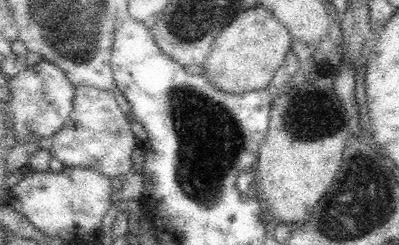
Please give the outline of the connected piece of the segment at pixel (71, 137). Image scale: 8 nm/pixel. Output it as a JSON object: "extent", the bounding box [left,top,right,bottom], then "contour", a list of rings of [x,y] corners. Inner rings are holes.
{"extent":[46,85,137,181],"contour":[[[79,85],[75,87],[73,97],[72,117],[64,122],[58,133],[46,143],[51,157],[56,157],[66,167],[83,167],[84,169],[94,169],[106,175],[110,180],[116,177],[124,181],[124,177],[132,168],[132,151],[137,147],[132,131],[131,113],[126,114],[120,110],[116,103],[115,93],[111,89],[100,89],[92,86]]]}

